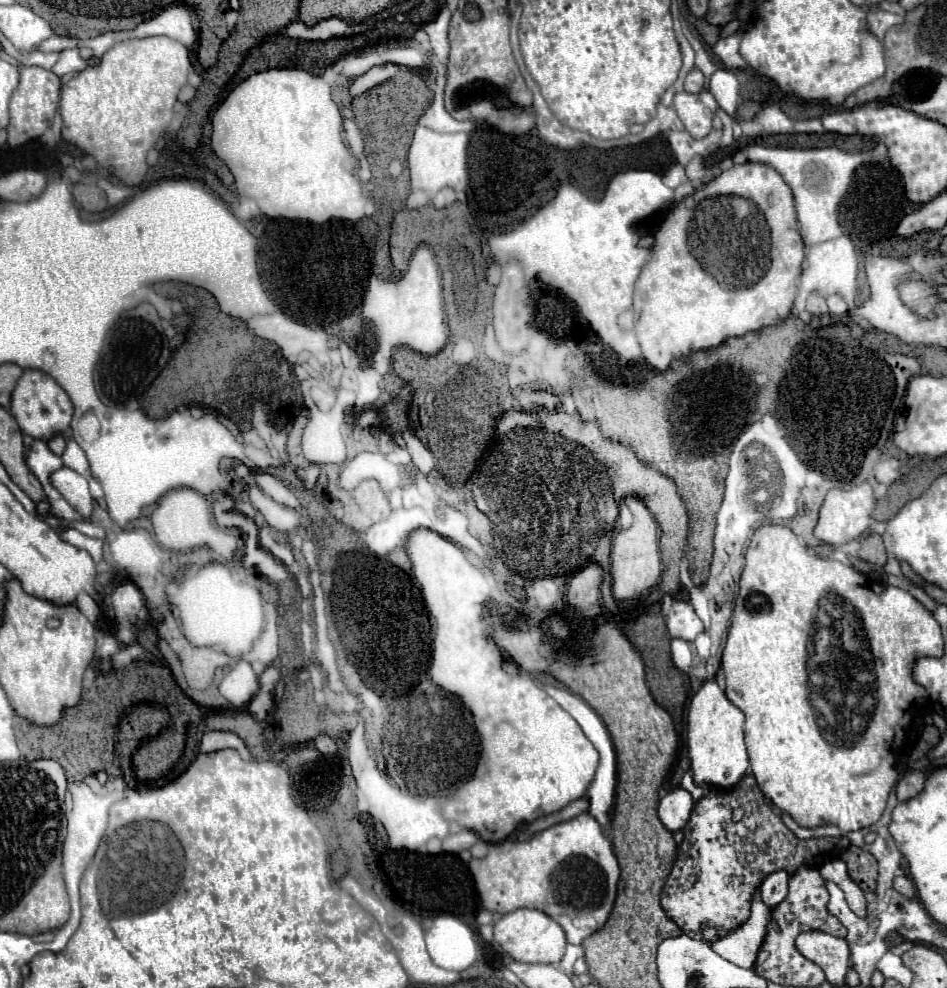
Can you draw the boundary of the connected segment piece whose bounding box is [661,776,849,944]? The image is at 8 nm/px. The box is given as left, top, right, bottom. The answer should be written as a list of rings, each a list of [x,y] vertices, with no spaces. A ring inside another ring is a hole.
[[[745,776],[731,790],[709,790],[709,794],[703,796],[701,802],[695,804],[691,818],[689,818],[687,826],[683,828],[683,834],[685,834],[685,838],[683,838],[683,844],[679,846],[677,860],[663,886],[661,906],[663,906],[665,914],[687,936],[709,942],[709,944],[731,934],[749,918],[753,894],[769,874],[773,874],[777,870],[795,874],[801,866],[819,870],[825,862],[839,858],[849,848],[849,840],[845,836],[799,840],[783,824],[779,814],[773,814],[773,806],[765,800],[765,796],[761,794],[753,776]],[[733,808],[743,808],[743,818],[739,822],[733,822]]]

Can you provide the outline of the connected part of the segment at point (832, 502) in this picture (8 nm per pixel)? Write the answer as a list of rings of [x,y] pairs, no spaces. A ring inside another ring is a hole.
[[[867,482],[859,484],[851,490],[835,488],[827,494],[827,498],[825,498],[821,510],[819,510],[819,522],[813,530],[813,534],[815,534],[817,540],[831,544],[831,546],[839,546],[839,544],[845,544],[849,540],[855,540],[861,534],[865,534],[865,530],[869,528],[873,508],[875,508],[875,496],[873,496],[873,490]]]

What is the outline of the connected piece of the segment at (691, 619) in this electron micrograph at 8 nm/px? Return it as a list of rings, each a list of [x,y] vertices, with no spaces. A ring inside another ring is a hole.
[[[675,600],[667,616],[667,630],[671,638],[683,638],[693,642],[703,632],[703,622],[697,618],[690,601]]]

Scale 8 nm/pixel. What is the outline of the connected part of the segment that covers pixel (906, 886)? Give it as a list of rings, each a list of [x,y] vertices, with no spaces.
[[[897,876],[897,878],[893,880],[893,888],[895,888],[899,894],[903,894],[905,898],[909,898],[909,900],[915,898],[915,886],[913,886],[913,882],[911,882],[907,876]]]

